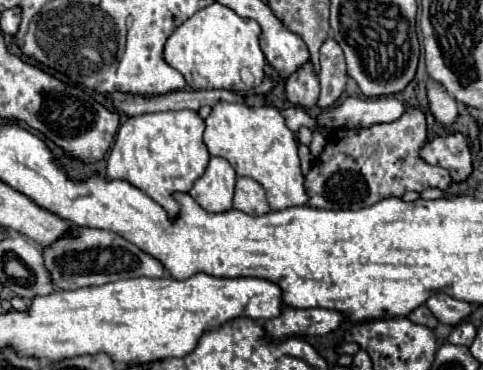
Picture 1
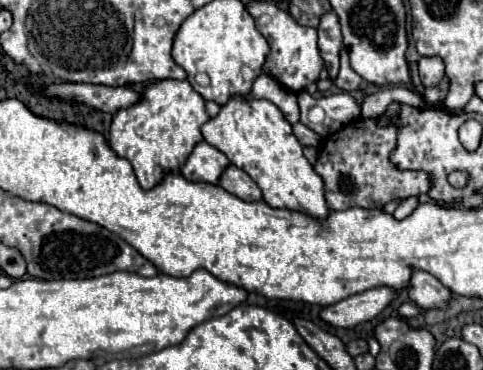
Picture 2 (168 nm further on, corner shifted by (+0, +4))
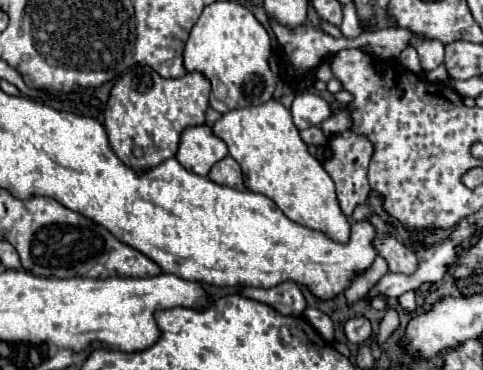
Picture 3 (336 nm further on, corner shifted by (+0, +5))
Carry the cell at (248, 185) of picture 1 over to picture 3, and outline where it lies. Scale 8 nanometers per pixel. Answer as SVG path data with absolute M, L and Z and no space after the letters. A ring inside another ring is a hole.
M225 157L219 163L213 165L213 169L209 171L209 179L219 183L219 185L227 185L239 191L245 191L245 181L243 181L243 173L239 163L233 157Z

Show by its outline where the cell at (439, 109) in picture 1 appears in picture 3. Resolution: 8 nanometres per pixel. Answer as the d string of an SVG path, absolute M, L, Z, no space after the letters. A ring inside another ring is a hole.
M423 39L423 41L415 41L415 49L419 53L419 61L425 73L437 69L439 65L443 65L443 43L435 41L435 39Z

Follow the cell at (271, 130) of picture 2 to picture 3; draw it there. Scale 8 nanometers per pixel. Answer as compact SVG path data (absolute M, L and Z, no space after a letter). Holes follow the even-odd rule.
M269 99L257 107L227 111L211 129L225 141L229 155L241 165L245 185L251 191L267 195L295 223L323 231L335 241L347 241L351 225L339 209L335 185L321 163L307 153L307 145L301 141L291 113L279 101Z

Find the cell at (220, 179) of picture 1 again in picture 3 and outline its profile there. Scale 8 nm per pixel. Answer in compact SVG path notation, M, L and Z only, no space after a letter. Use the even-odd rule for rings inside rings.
M209 125L189 127L181 135L179 151L175 159L187 169L197 175L207 175L211 167L227 157L225 143L213 135Z

